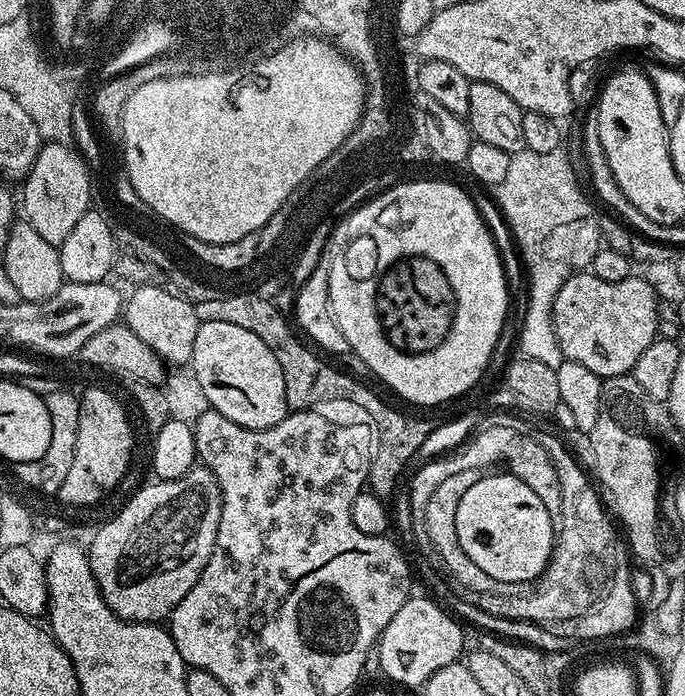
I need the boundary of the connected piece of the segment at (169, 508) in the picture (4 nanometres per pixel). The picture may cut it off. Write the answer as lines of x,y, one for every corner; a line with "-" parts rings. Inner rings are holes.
193,466
186,474
182,474
173,480
156,480
152,484
145,483
143,486
135,489
131,493
129,501
123,508
115,513
117,515
113,520
108,520
96,533
92,536
92,545
87,545
88,561
90,562
90,570
94,574
94,578
100,587
102,598
110,606
110,610
114,610
114,614
118,614
123,620
133,620
139,624
155,624
164,622
171,617
172,611
178,606
178,602
182,602
182,598
186,598
186,594
190,594
190,586
194,586
194,582
198,582
198,578
202,574
202,570
206,570
206,562
210,562
210,554
216,545
218,538
218,522
222,514
222,502
220,501
220,487
214,478
214,474
209,468
203,466

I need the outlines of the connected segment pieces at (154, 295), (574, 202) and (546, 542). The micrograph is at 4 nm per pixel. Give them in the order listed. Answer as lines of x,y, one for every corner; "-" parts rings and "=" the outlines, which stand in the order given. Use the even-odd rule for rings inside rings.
138,284
131,291
129,296
127,293
122,304
123,323
127,324
130,330
134,330
134,334
138,334
138,338
146,342
146,346
150,346
150,350
154,350
154,354
158,354
165,365
187,365
194,354
194,338
198,338
198,330
202,323
196,313
196,305
179,292
162,284
=
527,150
515,153
510,170
506,170
506,178
495,185
494,199
521,253
529,252
532,256
541,256
541,261
567,266
572,270
584,270
592,265
594,254
598,254
602,247
600,216
584,197
571,162
562,153
560,150
550,154
534,154
=
511,474
504,476
481,475
478,482
462,495
462,500
457,510
457,534
458,542
462,550
466,550
467,558
474,562
478,570
484,570
486,574
496,579
498,583
506,583
509,586
524,584
527,580
536,582
548,567
552,557
554,545
554,519
543,506
541,498
538,498
526,482
520,481

